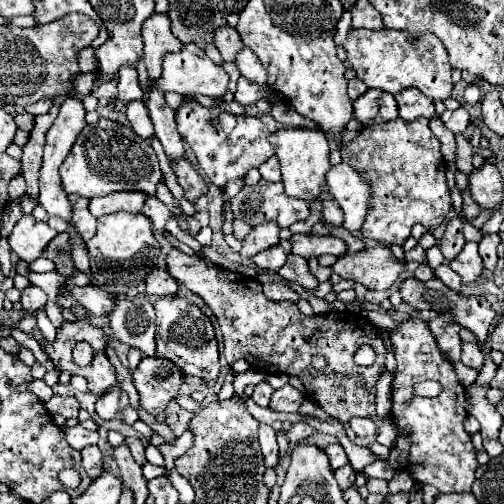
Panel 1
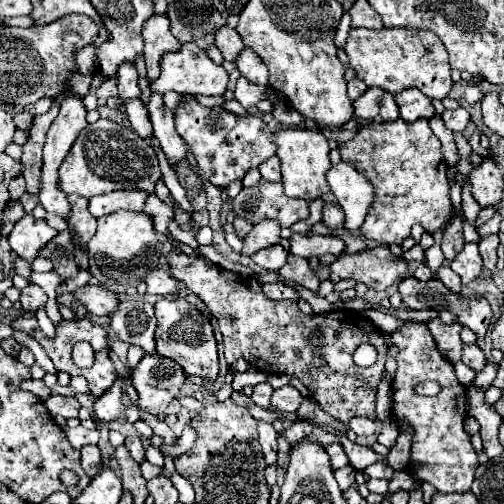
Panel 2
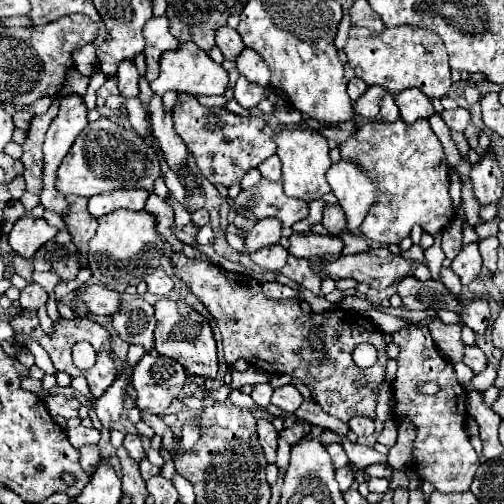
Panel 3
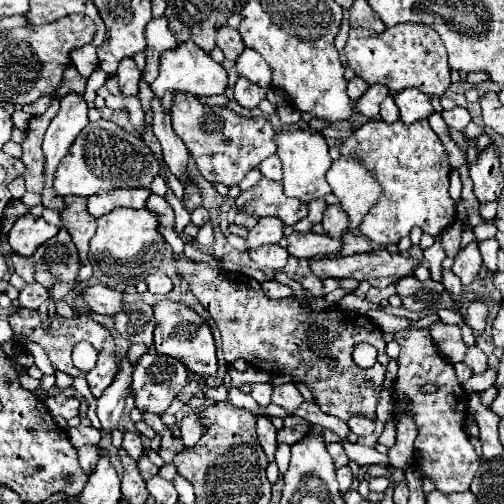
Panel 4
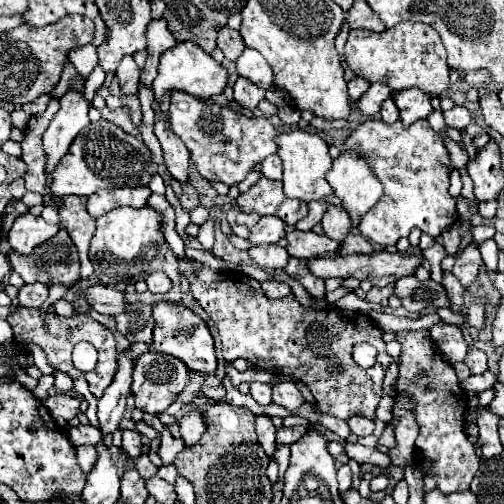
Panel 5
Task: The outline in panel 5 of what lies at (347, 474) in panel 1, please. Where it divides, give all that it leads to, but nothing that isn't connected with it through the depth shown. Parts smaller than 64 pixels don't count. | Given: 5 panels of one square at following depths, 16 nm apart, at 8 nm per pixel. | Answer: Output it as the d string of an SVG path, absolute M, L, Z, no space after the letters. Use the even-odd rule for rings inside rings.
M348 464L338 470L338 484L340 484L340 494L344 494L352 486L352 470Z

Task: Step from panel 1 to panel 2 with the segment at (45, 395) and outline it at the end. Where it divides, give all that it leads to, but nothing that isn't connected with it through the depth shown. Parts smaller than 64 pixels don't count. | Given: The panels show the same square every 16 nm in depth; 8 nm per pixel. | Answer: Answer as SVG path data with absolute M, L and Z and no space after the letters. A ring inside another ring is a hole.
M24 380L20 385L20 390L34 393L42 401L46 401L52 395L51 390L45 386L43 380Z

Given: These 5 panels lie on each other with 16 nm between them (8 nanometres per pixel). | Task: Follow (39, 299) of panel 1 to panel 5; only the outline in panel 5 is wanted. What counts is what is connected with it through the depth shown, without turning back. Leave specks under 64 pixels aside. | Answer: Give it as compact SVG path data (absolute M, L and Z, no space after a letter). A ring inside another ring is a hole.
M40 282L34 284L26 284L20 292L18 292L18 302L24 308L40 308L48 298L48 288L42 286Z

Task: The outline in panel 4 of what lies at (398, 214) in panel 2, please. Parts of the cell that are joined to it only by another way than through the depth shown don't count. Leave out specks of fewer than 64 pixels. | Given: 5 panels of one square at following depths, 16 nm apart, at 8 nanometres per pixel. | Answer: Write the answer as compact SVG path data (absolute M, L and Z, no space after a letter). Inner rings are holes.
M370 120L354 130L340 146L340 154L356 156L380 182L382 194L374 208L368 210L360 224L360 232L378 246L398 244L408 236L412 226L420 226L426 234L436 236L456 218L454 200L448 194L448 172L452 170L440 138L430 128L428 120L416 120L406 126L402 120L386 124Z

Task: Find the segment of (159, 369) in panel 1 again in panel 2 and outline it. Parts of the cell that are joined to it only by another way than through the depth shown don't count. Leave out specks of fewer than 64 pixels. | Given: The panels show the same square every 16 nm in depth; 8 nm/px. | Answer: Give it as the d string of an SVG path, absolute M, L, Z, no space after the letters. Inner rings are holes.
M158 354L144 356L132 370L132 384L138 390L138 404L146 412L158 416L166 410L184 384L184 372L174 360L166 360Z

